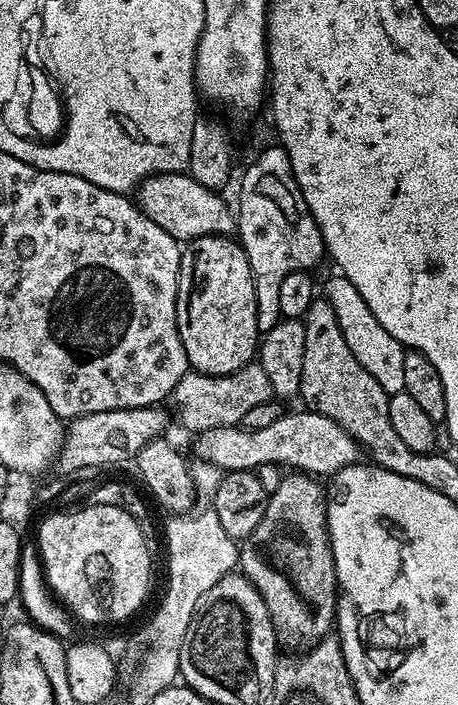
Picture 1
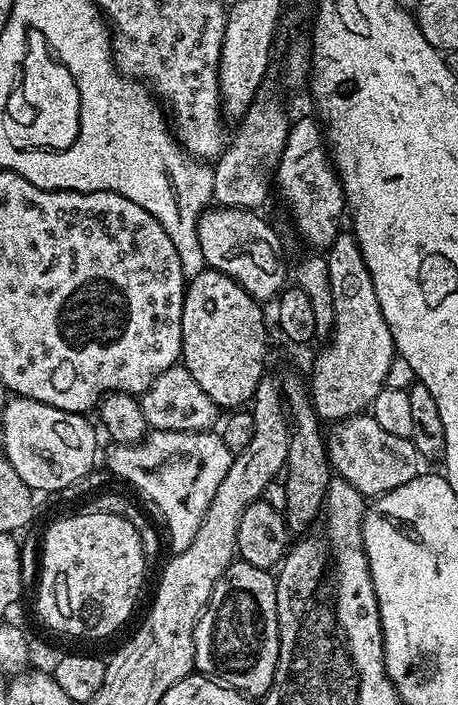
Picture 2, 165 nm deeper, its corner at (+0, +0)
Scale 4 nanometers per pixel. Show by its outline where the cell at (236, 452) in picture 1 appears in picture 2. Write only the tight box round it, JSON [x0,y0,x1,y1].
[326,414,422,498]

